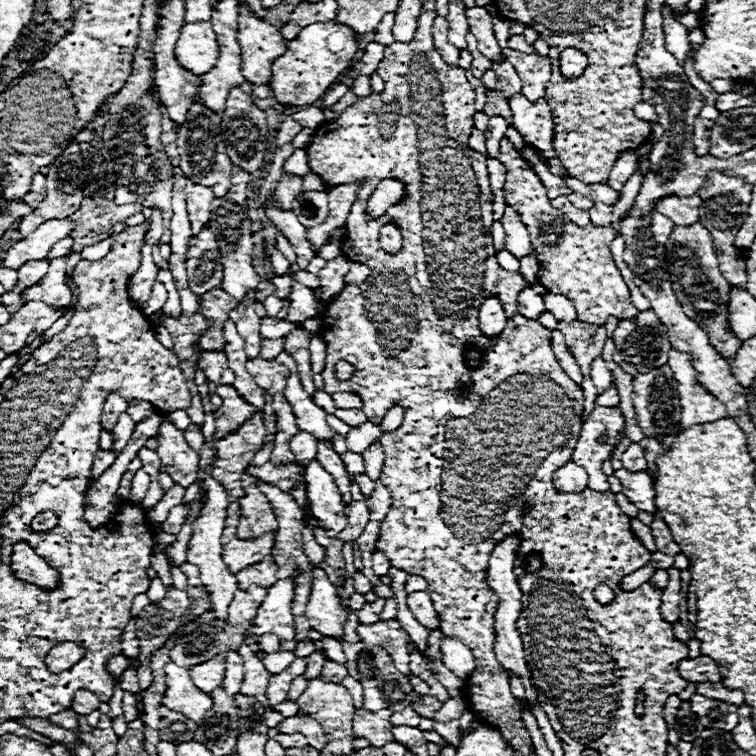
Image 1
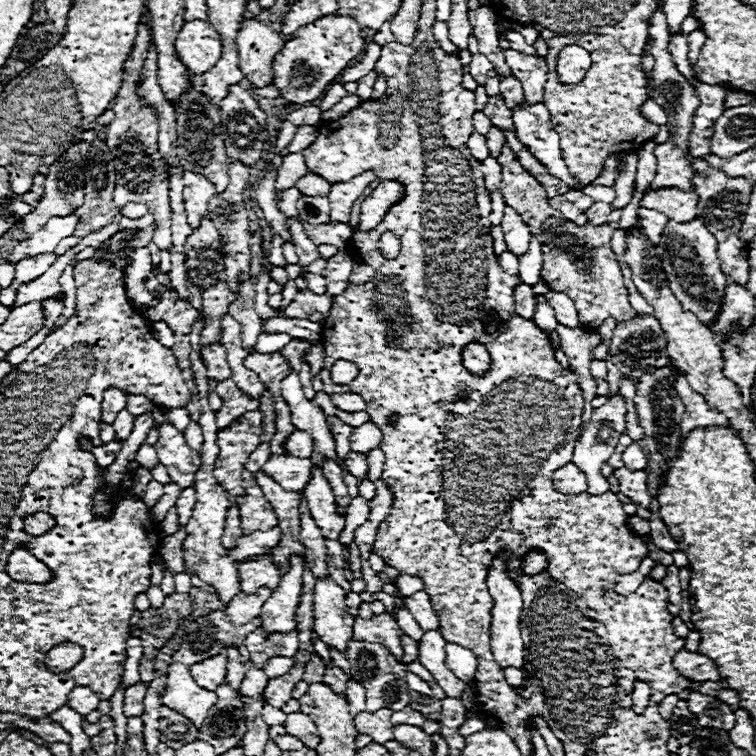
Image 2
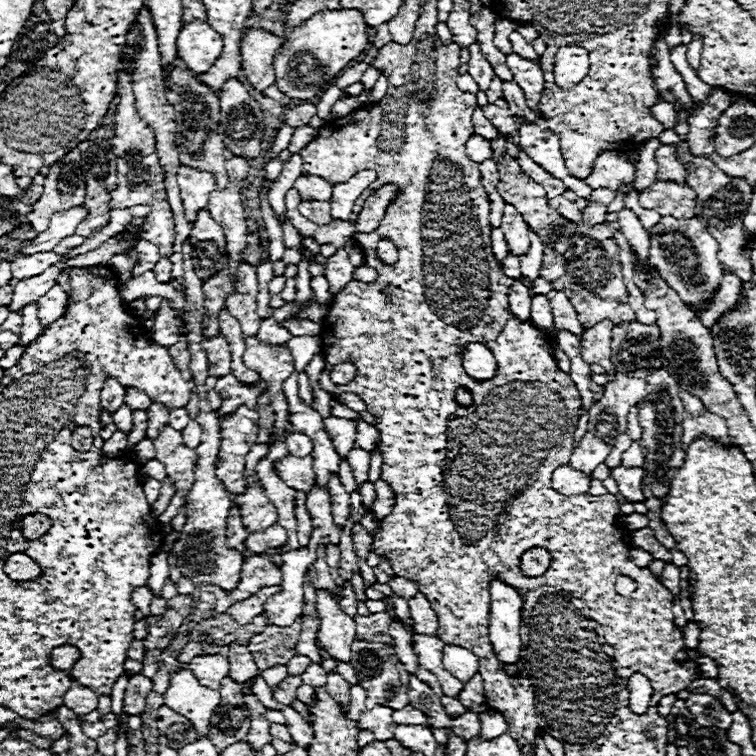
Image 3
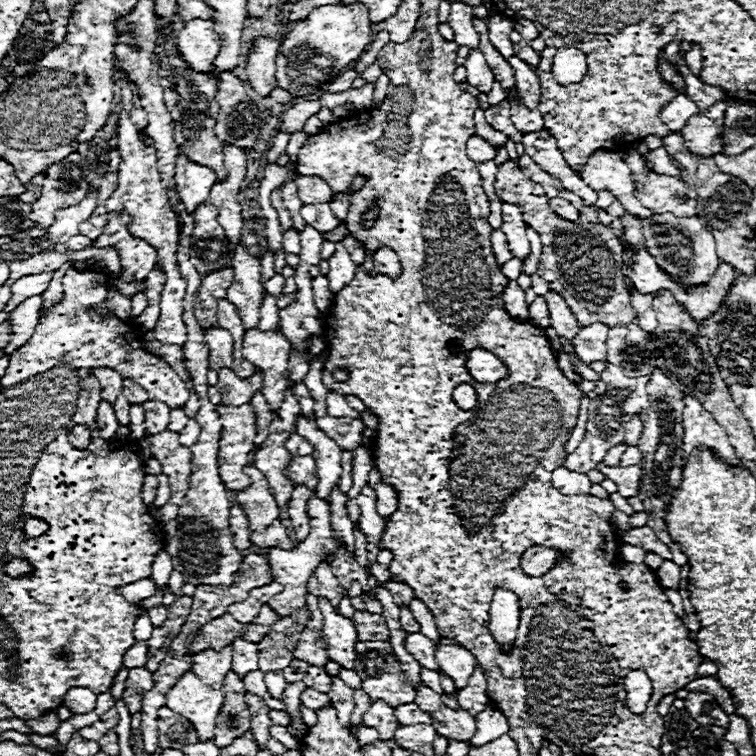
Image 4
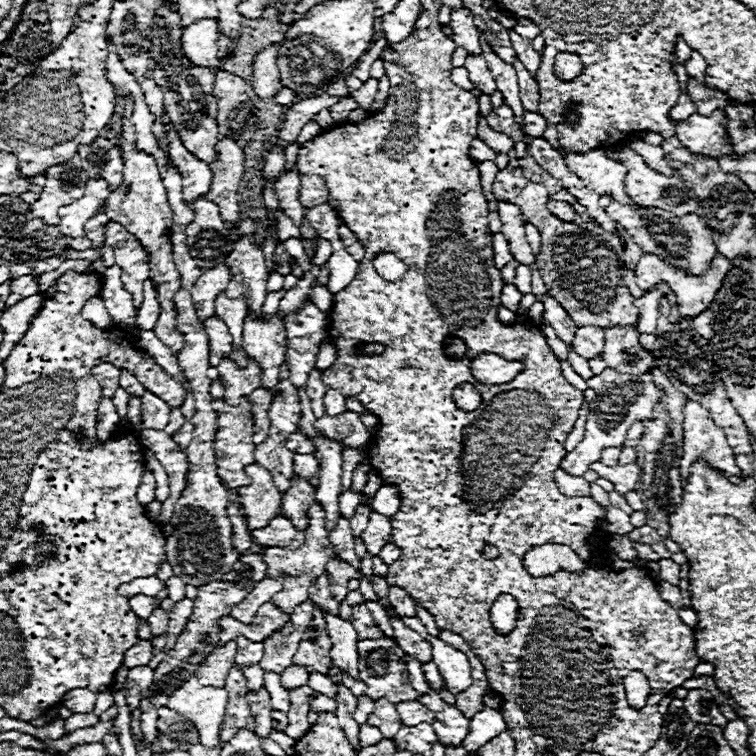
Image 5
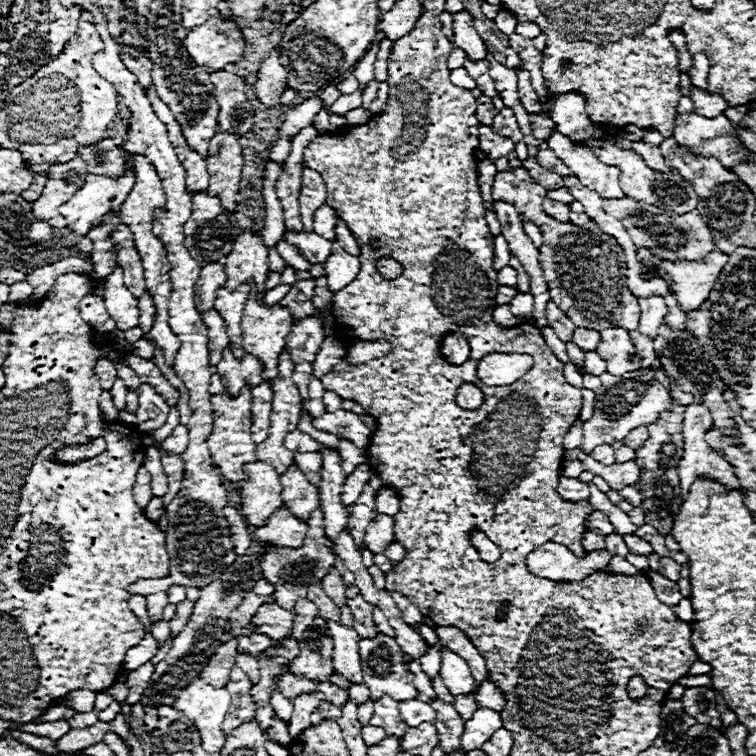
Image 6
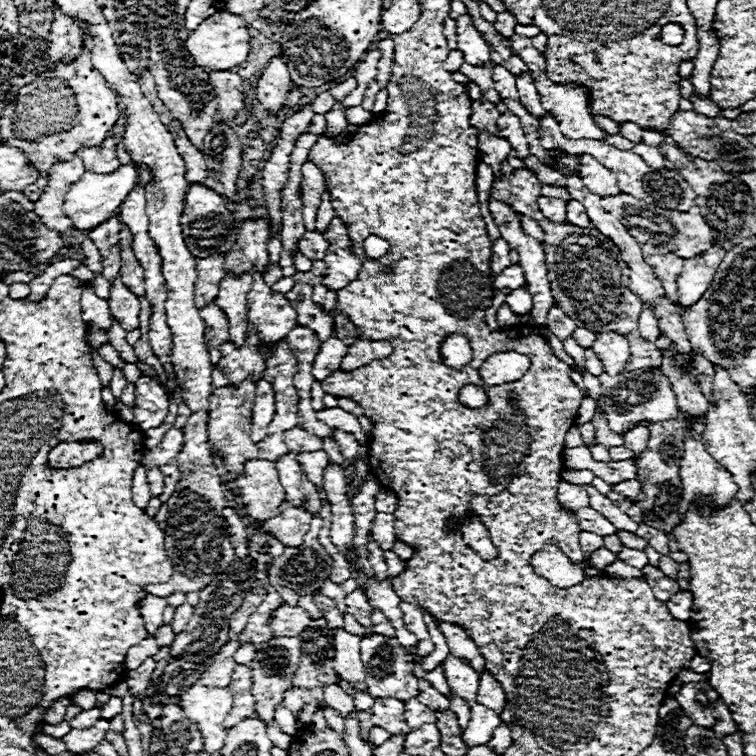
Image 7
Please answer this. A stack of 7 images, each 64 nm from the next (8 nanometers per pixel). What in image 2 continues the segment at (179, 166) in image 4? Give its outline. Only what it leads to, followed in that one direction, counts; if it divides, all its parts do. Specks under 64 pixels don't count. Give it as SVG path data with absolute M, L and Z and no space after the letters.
M184 172L182 174L184 182L184 206L186 206L186 216L192 228L198 228L200 216L206 216L208 212L208 200L216 192L216 186L208 182L204 176L198 176L194 172Z

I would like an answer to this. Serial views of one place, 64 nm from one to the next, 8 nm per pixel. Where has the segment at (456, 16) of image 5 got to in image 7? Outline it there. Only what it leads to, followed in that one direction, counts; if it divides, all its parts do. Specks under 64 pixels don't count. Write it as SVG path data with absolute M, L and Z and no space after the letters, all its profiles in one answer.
M462 14L456 18L456 32L458 32L458 50L464 54L464 60L472 66L482 66L492 60L492 50L474 28L472 18Z

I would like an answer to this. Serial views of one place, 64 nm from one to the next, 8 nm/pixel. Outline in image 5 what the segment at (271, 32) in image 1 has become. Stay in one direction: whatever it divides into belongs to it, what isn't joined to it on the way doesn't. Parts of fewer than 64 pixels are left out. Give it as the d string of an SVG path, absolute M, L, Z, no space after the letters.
M268 46L264 48L254 62L254 92L258 94L260 100L272 102L274 96L284 88L280 82L280 70L276 64L278 58L278 48Z

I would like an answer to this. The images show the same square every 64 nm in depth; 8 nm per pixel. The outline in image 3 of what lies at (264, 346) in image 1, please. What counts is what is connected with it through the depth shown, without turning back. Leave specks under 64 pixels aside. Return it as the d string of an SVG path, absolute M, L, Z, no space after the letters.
M274 318L262 320L258 336L260 336L260 340L268 340L270 344L286 344L292 338L292 334L286 328L282 328Z

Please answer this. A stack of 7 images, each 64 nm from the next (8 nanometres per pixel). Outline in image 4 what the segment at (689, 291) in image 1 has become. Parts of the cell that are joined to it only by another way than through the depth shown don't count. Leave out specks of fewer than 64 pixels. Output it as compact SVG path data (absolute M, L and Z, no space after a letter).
M666 212L654 214L648 220L640 220L640 224L646 238L646 250L656 256L656 262L660 262L660 268L664 268L664 272L690 286L704 284L710 280L710 276L714 276L720 262L716 256L716 242L712 232L698 216L676 218Z

